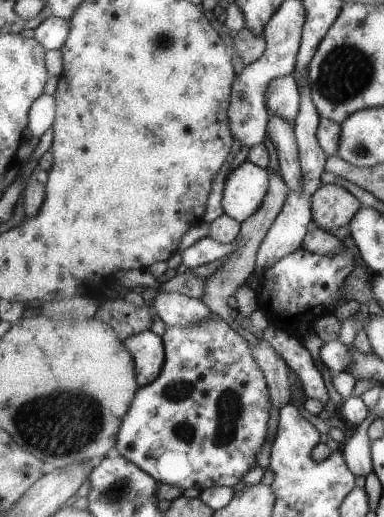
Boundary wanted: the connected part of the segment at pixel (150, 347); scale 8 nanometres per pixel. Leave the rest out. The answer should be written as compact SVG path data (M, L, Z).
M144 330L123 339L135 362L135 380L139 387L152 383L163 367L163 341L159 335Z

